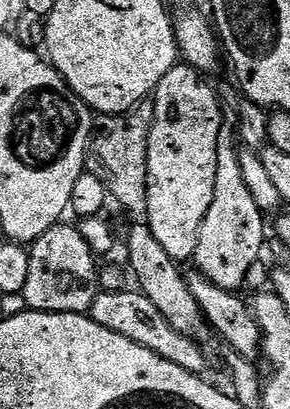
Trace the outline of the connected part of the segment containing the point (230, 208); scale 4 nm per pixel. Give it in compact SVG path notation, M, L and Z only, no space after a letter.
M222 123L217 143L215 194L211 198L211 210L207 210L207 218L203 218L199 246L192 258L196 271L205 275L215 286L233 293L242 291L249 271L261 256L267 220L266 213L261 212L259 206L255 206L255 198L251 198L251 190L243 178L243 166L239 164L240 157L238 125Z

